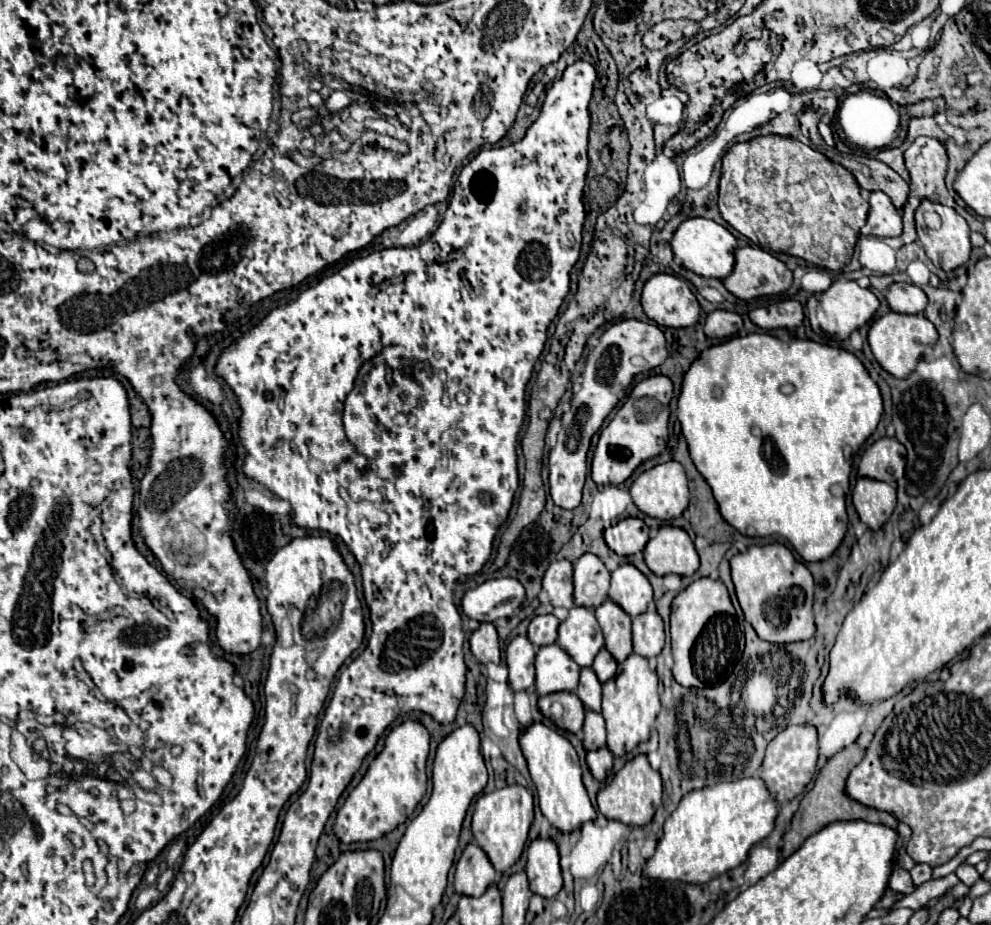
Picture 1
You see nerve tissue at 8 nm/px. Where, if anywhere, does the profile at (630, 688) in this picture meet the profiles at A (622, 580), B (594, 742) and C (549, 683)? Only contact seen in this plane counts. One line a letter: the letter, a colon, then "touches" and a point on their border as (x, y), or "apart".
A: apart
B: touches (605, 727)
C: apart

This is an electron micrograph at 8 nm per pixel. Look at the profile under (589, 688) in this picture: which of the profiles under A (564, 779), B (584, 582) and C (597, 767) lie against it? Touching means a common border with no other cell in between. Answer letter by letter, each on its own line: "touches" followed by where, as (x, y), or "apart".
A: apart
B: apart
C: apart

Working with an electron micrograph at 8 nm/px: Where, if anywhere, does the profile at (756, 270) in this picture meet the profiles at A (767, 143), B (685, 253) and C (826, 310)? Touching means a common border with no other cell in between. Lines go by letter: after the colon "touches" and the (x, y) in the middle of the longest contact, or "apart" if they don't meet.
A: touches (763, 248)
B: touches (733, 263)
C: apart

